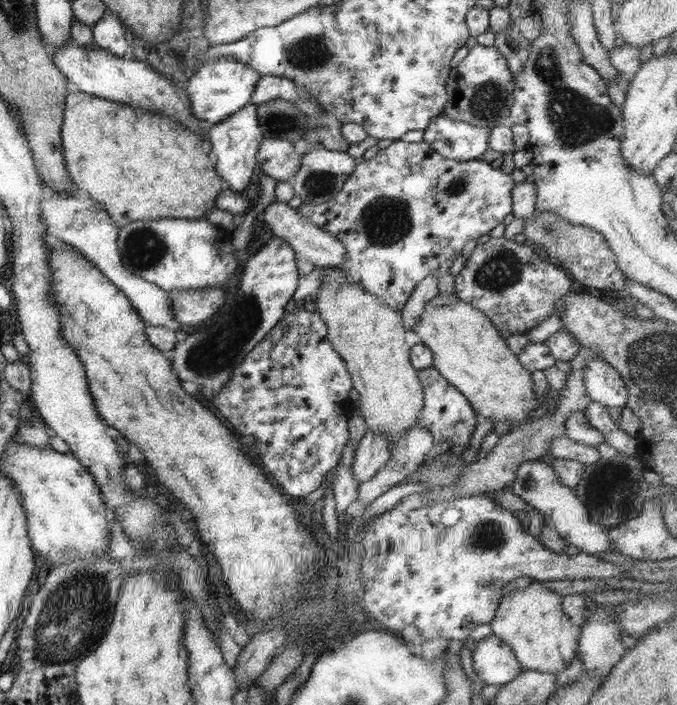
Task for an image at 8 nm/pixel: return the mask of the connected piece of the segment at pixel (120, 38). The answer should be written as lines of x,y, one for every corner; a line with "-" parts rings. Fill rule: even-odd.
107,12
105,16
91,27
93,39
97,46
108,49
116,56
124,56
124,52
128,50
129,46
126,41
127,27
122,24
118,16

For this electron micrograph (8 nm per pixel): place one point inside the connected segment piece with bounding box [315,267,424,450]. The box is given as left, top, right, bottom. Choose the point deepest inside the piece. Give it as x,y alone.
369,336

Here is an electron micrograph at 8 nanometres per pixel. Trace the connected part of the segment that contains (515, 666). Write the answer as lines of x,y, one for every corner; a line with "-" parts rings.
491,635
475,643
472,668
482,684
504,686
523,672
512,648
504,641

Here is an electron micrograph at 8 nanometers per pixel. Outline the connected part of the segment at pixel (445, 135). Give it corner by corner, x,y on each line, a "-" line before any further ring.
440,113
424,129
423,140
446,159
480,160
489,148
488,127
474,126

